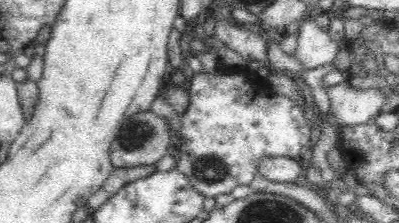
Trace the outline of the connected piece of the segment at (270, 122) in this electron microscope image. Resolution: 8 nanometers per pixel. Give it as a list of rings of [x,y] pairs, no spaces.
[[[233,66],[226,72],[210,74],[194,74],[189,88],[190,108],[181,118],[180,156],[174,167],[179,174],[184,174],[190,185],[206,198],[214,198],[222,194],[232,194],[234,188],[249,183],[258,176],[252,158],[258,156],[290,156],[298,157],[300,150],[310,144],[310,126],[307,117],[296,101],[271,90],[267,81],[260,81],[254,68],[243,69]]]

